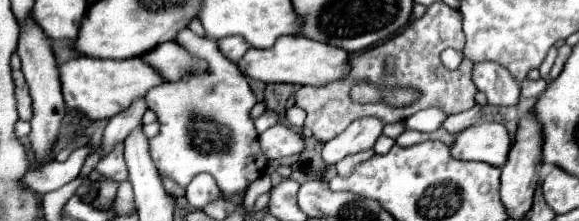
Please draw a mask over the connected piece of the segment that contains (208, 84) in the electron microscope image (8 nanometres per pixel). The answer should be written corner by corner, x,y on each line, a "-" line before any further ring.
182,29
178,33
176,41
182,43
192,55
198,55
198,57
206,59
210,73
206,73
206,75
190,75
190,77
180,79
178,83
164,83
164,85
152,89
146,95
148,109
152,109
158,115
158,121
160,121
160,133
150,139
152,161
154,161
154,165
158,167
160,173
164,173
166,177
174,179
182,187
186,187
192,181
192,177
196,177
198,173
210,173
216,179
216,183
220,185
222,193
226,197
230,197
230,201
234,205
240,205
242,201
232,197
232,195
238,193
238,191
246,191
252,181
256,181
260,175
264,175
266,163
268,163
264,153
260,151
254,121
250,119
250,109
256,105
256,97
250,91
250,85
244,79
244,75
240,73
238,65
228,61
220,53
220,49
218,49
214,39
198,37
190,29

